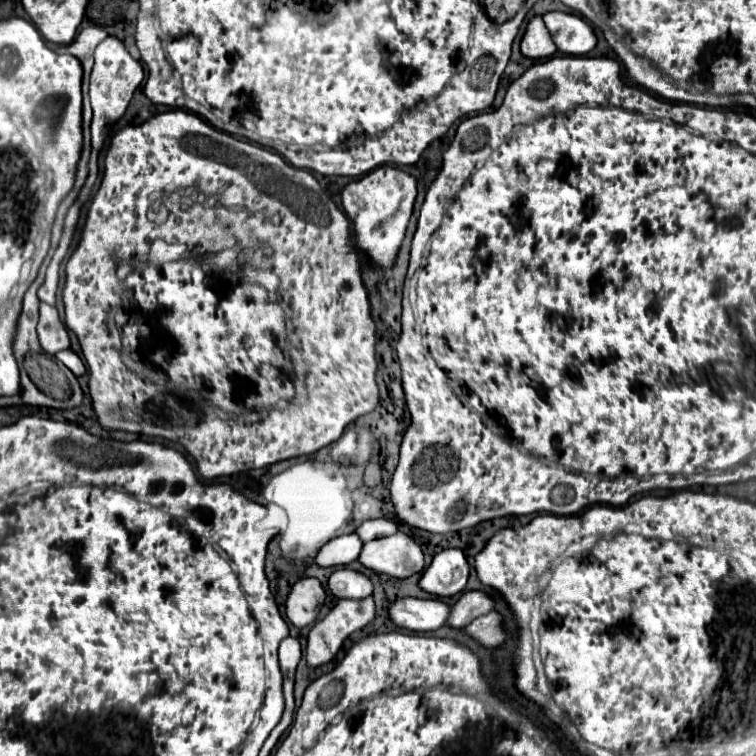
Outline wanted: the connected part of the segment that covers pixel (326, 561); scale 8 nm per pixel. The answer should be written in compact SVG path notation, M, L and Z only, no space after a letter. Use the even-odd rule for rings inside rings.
M342 535L334 541L328 541L318 555L314 557L314 563L318 567L340 567L340 565L348 565L352 561L358 559L358 553L362 549L362 541L358 541L358 537L350 535Z

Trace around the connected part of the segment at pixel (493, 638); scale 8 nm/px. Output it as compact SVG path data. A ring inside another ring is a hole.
M494 611L474 619L470 625L464 627L464 633L470 635L478 645L482 645L486 649L498 647L506 639L506 633L502 629L502 617Z

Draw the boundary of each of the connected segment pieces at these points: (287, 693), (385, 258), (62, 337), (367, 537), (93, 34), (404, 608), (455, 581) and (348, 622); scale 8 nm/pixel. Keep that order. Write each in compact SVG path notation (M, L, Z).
M286 637L282 643L280 643L280 649L278 649L278 659L280 659L280 671L284 677L283 693L285 700L285 709L280 719L280 723L272 729L270 733L270 754L278 741L278 737L291 726L294 720L295 714L295 701L294 701L294 682L296 665L300 661L300 643L298 639L294 637Z
M382 165L364 177L348 183L342 191L342 207L350 221L354 221L356 243L368 253L376 267L390 267L402 245L408 219L416 199L416 179L396 167Z
M40 303L40 321L38 321L38 339L42 339L42 349L50 355L68 349L70 347L70 339L68 339L68 331L64 327L64 323L58 317L56 307L48 305L48 303Z
M370 519L370 521L364 521L360 527L356 527L354 533L366 543L366 541L372 541L372 539L394 535L396 531L398 531L398 527L388 519Z
M86 27L82 29L76 39L70 45L58 47L58 53L70 53L74 55L84 69L84 79L82 79L82 87L84 87L84 97L88 97L88 77L90 77L90 69L94 65L94 49L98 47L98 43L102 43L106 39L106 31L100 27Z
M404 597L388 605L390 621L408 631L434 631L446 623L450 607L438 599Z
M444 549L422 571L418 587L430 595L452 597L466 587L470 565L460 549Z
M366 597L362 601L342 599L332 611L318 621L308 633L306 661L310 667L320 667L330 663L342 649L342 643L354 633L366 627L374 619L374 599Z

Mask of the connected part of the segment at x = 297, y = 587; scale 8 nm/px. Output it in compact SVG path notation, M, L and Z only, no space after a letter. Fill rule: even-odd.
M298 579L286 599L288 621L298 629L314 623L320 607L324 605L324 597L326 593L318 579Z

